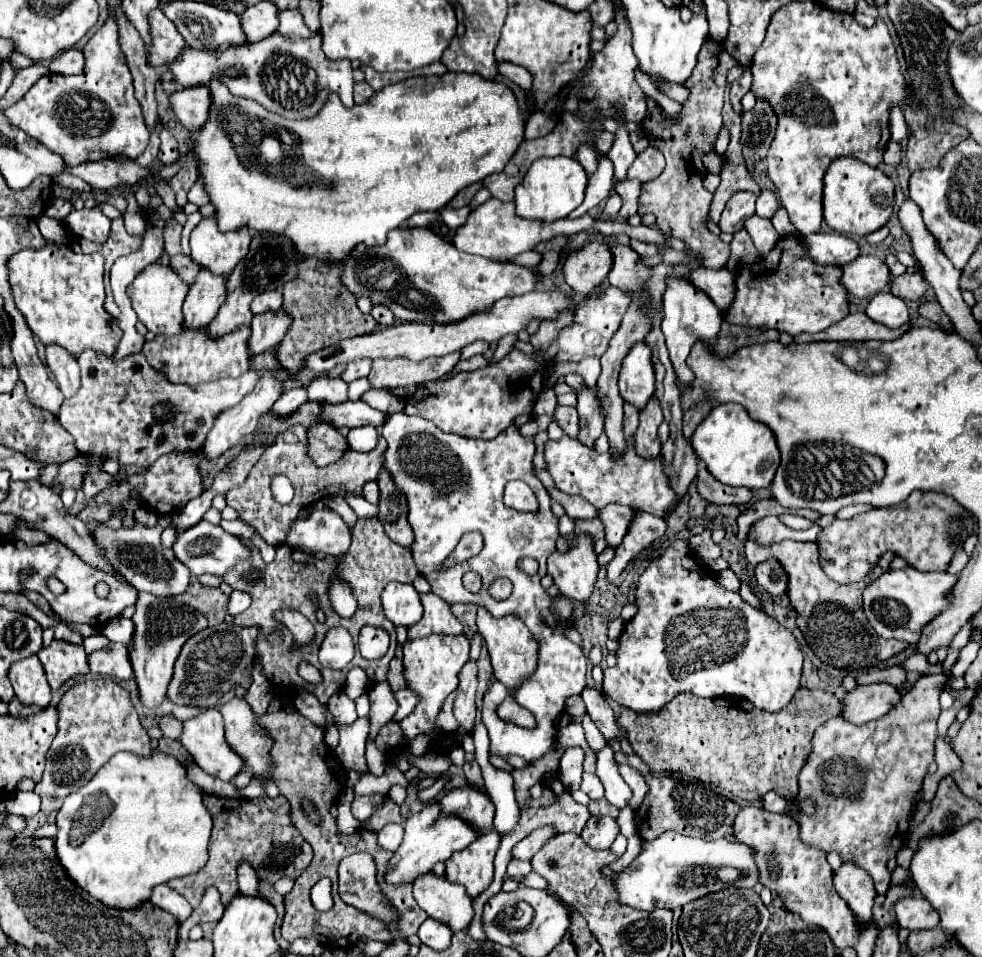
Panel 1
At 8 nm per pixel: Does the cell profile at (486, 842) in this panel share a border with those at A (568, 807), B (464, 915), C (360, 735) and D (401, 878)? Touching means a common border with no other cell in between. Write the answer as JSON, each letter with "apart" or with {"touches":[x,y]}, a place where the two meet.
{"A":{"touches":[494,868]},"B":{"touches":[460,884]},"C":"apart","D":{"touches":[462,849]}}

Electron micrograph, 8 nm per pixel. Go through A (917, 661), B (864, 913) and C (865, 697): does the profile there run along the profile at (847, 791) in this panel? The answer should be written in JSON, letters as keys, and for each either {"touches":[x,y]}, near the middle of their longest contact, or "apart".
{"A":{"touches":[927,674]},"B":{"touches":[866,870]},"C":{"touches":[864,723]}}

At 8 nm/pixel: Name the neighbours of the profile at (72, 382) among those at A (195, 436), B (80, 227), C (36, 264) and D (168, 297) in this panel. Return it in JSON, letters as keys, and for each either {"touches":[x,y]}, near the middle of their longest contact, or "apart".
{"A":{"touches":[79,379]},"B":"apart","C":{"touches":[64,350]},"D":"apart"}

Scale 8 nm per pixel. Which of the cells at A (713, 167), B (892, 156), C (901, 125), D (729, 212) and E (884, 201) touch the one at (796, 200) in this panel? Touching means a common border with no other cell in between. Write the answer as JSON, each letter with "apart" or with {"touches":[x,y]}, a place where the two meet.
{"A":"apart","B":{"touches":[884,150]},"C":{"touches":[889,119]},"D":"apart","E":{"touches":[826,171]}}

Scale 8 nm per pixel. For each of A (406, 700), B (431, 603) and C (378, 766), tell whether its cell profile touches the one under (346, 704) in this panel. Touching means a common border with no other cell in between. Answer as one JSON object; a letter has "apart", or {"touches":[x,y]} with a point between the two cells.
{"A":"apart","B":"apart","C":"apart"}

